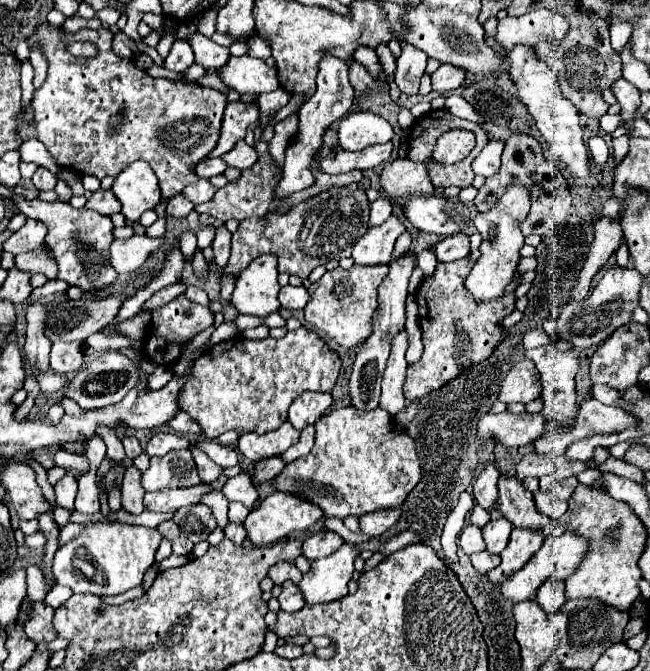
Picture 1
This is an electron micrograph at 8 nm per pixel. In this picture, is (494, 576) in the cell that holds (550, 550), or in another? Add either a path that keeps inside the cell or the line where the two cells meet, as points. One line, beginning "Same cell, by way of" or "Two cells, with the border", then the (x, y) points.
Two cells, with the border (500, 586), (515, 571), (519, 571), (521, 567), (524, 567), (525, 563), (537, 553), (541, 545), (543, 545), (545, 537)

